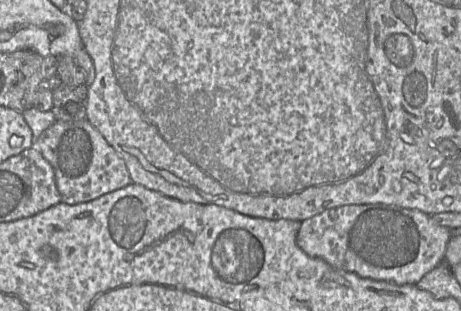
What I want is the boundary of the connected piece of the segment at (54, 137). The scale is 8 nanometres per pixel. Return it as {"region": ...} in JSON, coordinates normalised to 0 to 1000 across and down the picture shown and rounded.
{"region":[[[189,383],[165,392],[121,386],[89,428],[69,469],[115,537],[121,595],[139,653],[197,646],[286,585],[267,508]]]}

